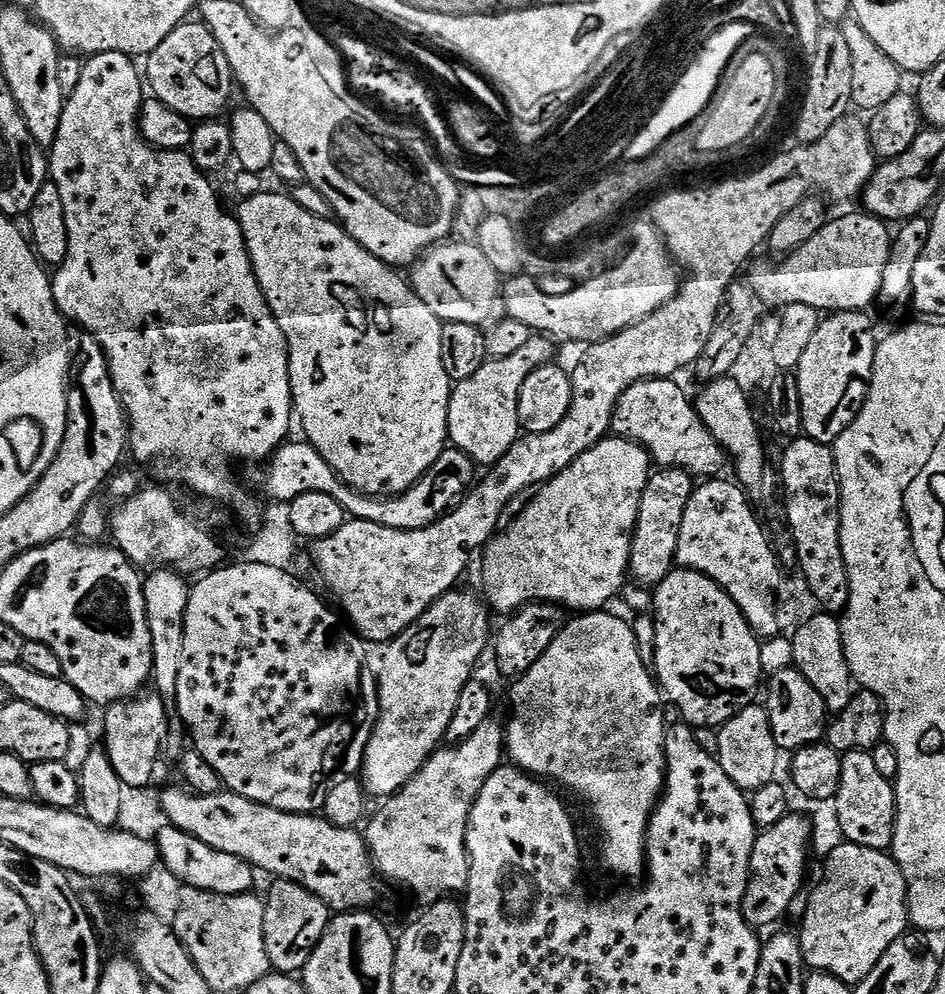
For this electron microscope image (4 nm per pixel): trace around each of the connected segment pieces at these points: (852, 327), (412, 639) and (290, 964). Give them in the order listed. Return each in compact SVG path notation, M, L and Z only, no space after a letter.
M863 311L837 312L821 319L818 334L814 334L802 362L794 370L798 382L798 394L802 406L803 435L823 444L835 445L836 439L858 418L858 414L868 401L868 389L874 374L874 358L878 347L878 335L872 329L872 320Z
M460 591L435 600L425 616L383 649L384 661L378 671L380 717L364 752L362 769L363 787L369 797L391 798L401 792L445 743L458 698L473 679L472 671L484 647L489 647L489 605L479 591Z
M277 879L264 900L264 937L269 965L277 973L303 973L330 919L330 909L310 890L292 880Z

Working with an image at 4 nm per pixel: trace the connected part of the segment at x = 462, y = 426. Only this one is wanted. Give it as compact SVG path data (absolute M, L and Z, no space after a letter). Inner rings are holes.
M534 338L510 358L489 359L479 368L478 374L453 387L448 407L448 437L457 451L467 454L477 465L491 466L512 449L522 432L518 416L522 386L536 369L553 361L554 347L551 339Z

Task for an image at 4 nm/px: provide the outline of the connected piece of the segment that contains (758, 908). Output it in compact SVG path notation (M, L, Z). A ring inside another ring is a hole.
M790 814L778 822L778 826L765 828L756 837L754 854L752 855L752 875L748 878L748 889L744 895L744 917L746 922L757 930L771 926L775 920L785 919L788 916L790 902L805 887L804 871L808 868L808 843L812 840L812 824L804 816Z

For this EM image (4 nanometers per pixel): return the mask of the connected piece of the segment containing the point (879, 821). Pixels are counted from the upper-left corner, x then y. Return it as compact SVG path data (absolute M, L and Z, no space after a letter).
M871 751L845 752L841 762L841 784L834 799L840 832L849 844L883 852L891 849L896 834L896 790L893 781L882 778Z

